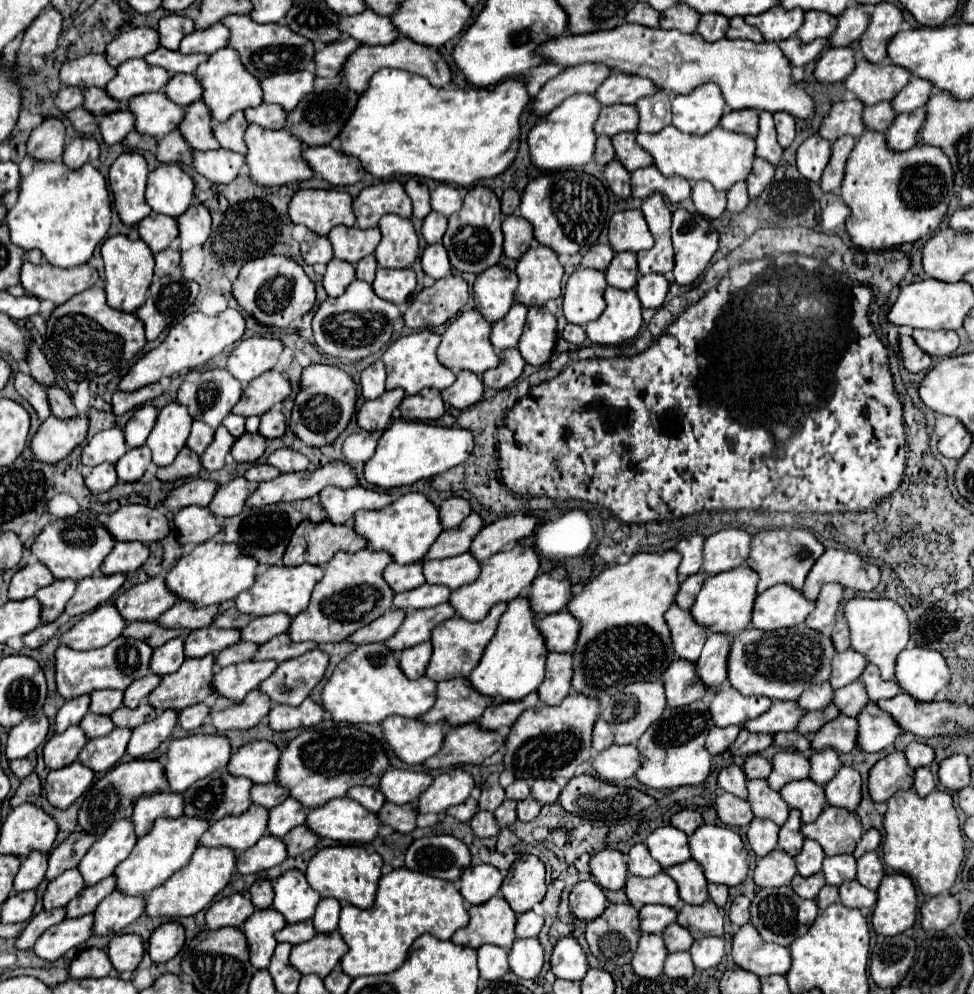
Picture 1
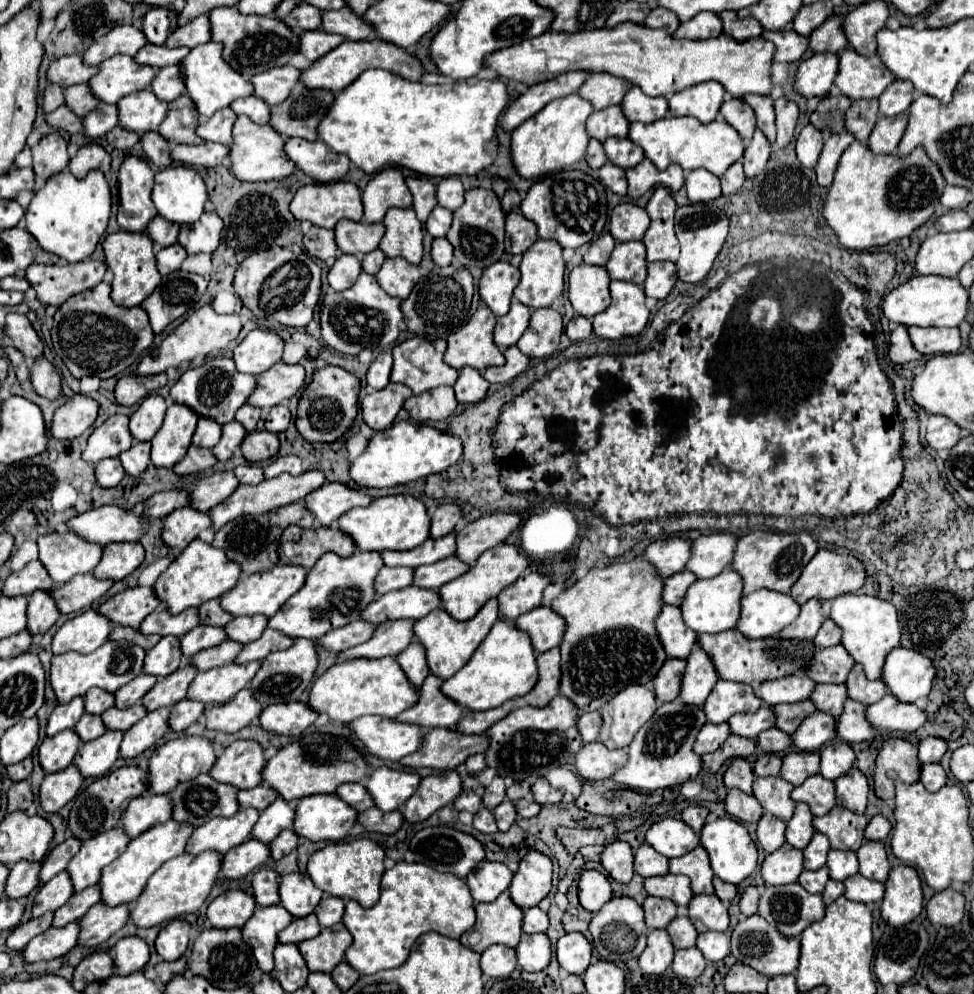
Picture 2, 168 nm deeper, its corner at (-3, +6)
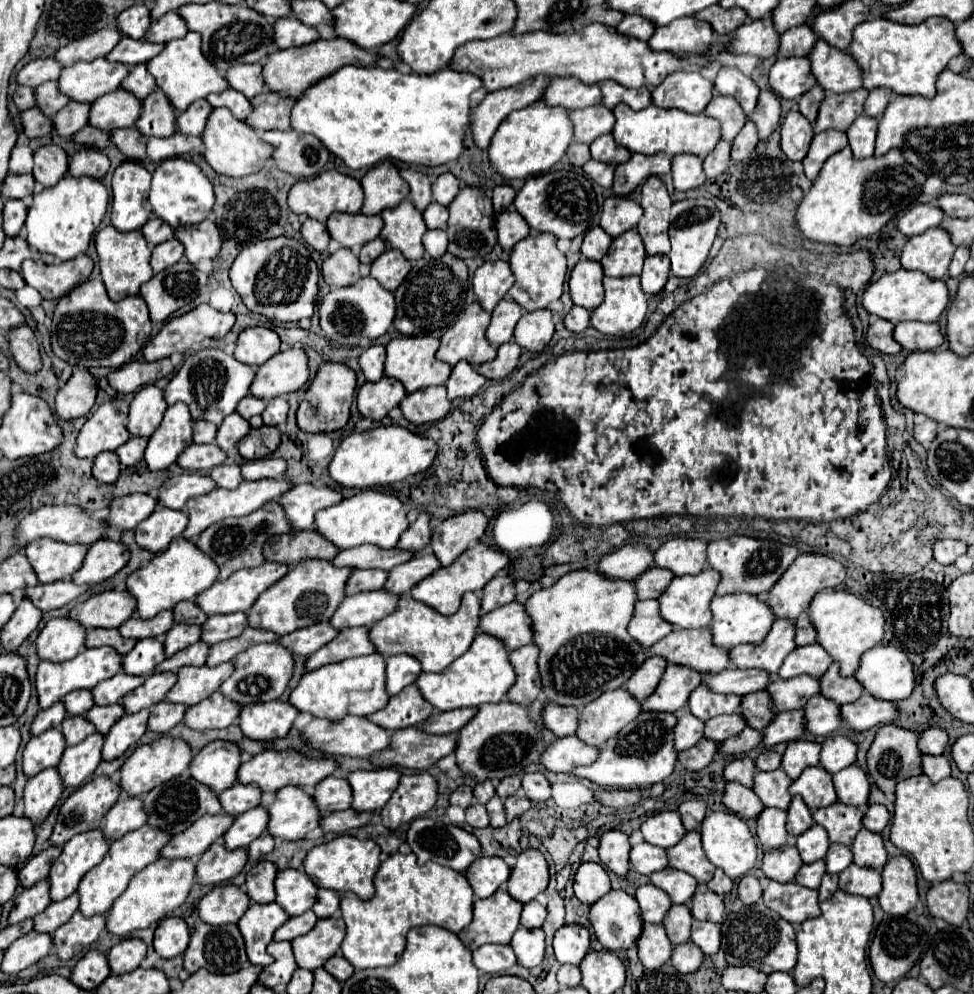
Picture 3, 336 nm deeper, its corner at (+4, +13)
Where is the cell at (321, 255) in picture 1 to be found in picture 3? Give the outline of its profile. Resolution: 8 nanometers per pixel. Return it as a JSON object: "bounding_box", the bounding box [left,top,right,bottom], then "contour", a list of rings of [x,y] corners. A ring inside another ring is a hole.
{"bounding_box":[301,219,331,251],"contour":[[[307,219],[301,227],[301,233],[303,233],[303,239],[305,243],[309,243],[311,247],[315,247],[317,251],[325,251],[329,241],[331,241],[331,235],[325,227],[325,223],[321,221],[315,221],[315,219]]]}

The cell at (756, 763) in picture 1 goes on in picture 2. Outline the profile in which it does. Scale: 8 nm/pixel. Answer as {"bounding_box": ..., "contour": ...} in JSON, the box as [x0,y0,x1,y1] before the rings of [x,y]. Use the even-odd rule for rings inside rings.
{"bounding_box":[754,754,782,776],"contour":[[[760,754],[754,762],[756,776],[778,776],[782,766],[782,758],[778,754]]]}

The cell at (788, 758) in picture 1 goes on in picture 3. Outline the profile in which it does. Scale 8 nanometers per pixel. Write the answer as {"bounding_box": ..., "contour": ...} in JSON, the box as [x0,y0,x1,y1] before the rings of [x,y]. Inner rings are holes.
{"bounding_box":[783,741,821,779],"contour":[[[791,741],[783,753],[783,771],[797,779],[803,769],[811,767],[811,763],[819,763],[821,745],[813,745],[813,741]]]}

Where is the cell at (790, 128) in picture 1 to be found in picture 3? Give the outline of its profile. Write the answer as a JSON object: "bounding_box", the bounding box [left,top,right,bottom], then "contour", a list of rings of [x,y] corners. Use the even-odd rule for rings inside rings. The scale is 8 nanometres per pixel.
{"bounding_box":[747,91,781,139],"contour":[[[761,91],[759,99],[757,99],[757,107],[747,117],[755,123],[759,139],[767,139],[775,131],[775,127],[781,119],[779,99],[771,91]]]}

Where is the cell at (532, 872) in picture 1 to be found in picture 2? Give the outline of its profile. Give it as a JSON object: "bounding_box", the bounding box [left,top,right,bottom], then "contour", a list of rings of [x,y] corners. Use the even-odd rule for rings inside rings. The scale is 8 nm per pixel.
{"bounding_box":[508,850,552,908],"contour":[[[532,850],[522,858],[508,892],[516,906],[532,908],[550,892],[550,880],[552,880],[550,858],[544,856],[542,852]]]}

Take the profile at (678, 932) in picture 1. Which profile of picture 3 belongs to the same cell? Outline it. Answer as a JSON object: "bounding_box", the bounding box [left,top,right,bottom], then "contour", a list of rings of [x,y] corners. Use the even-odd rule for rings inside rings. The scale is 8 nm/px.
{"bounding_box":[663,904,693,945],"contour":[[[673,904],[669,915],[665,917],[663,925],[667,929],[667,937],[671,939],[673,945],[681,945],[685,941],[689,941],[689,929],[693,923],[693,915],[691,909],[687,905]]]}

